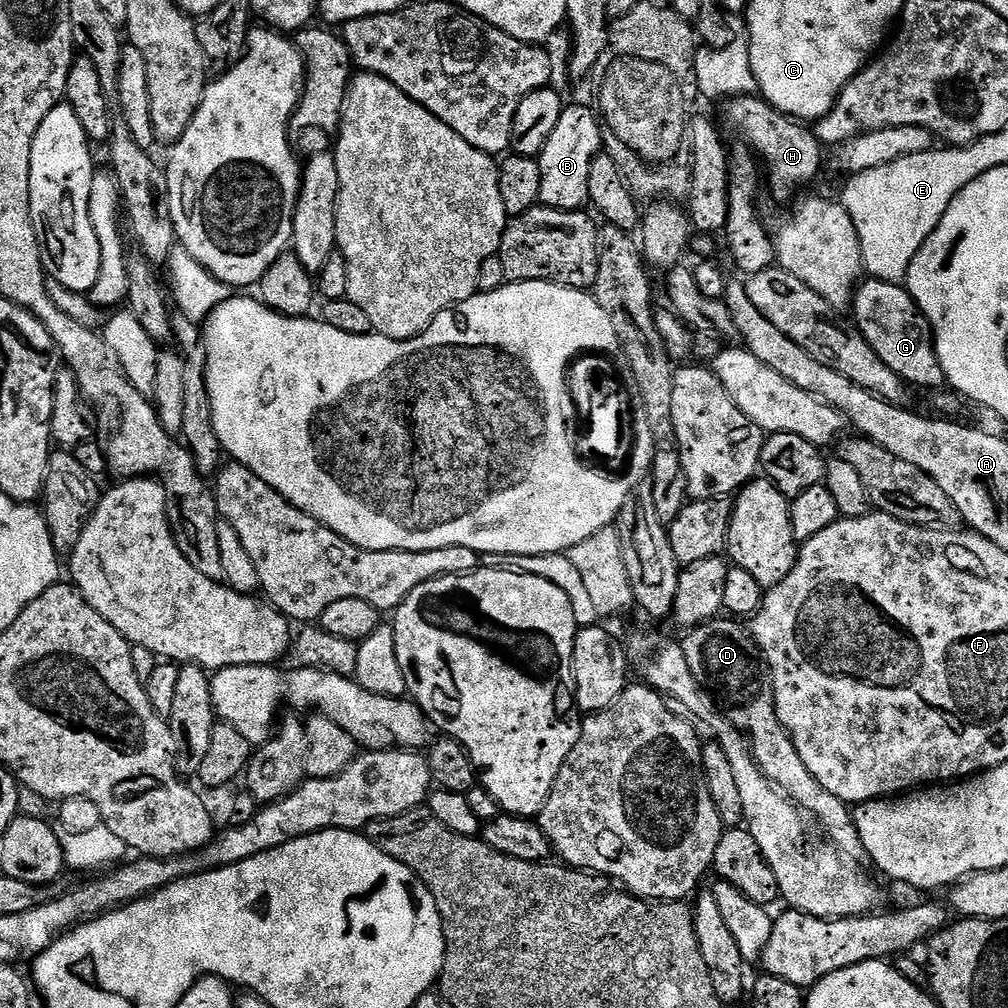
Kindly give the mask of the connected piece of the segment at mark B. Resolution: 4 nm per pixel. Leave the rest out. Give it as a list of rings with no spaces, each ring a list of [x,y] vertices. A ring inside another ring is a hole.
[[[576,104],[573,108],[572,105],[565,107],[562,118],[558,118],[558,126],[554,129],[554,134],[550,134],[550,142],[546,142],[543,152],[538,157],[542,170],[540,204],[543,207],[575,212],[589,203],[591,190],[588,183],[592,163],[601,155],[603,148],[600,147],[604,144],[605,136],[601,117],[593,112]]]

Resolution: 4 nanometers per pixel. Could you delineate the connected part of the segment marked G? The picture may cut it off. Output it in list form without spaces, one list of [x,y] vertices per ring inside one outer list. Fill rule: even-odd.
[[[871,278],[865,279],[856,289],[856,298],[852,302],[850,312],[851,315],[856,315],[855,327],[859,328],[866,342],[874,346],[878,358],[882,358],[882,362],[886,362],[886,366],[890,366],[894,374],[901,376],[905,384],[909,386],[917,384],[920,388],[936,388],[935,390],[945,387],[944,371],[942,362],[938,362],[936,339],[932,336],[932,327],[922,314],[922,310],[914,302],[914,298],[908,293],[907,287]]]

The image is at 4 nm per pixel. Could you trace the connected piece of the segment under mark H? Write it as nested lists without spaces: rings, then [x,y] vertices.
[[[757,95],[734,96],[727,101],[728,120],[744,135],[744,140],[764,159],[768,184],[776,192],[792,192],[808,184],[824,164],[824,152],[815,131],[807,123],[785,116]]]

